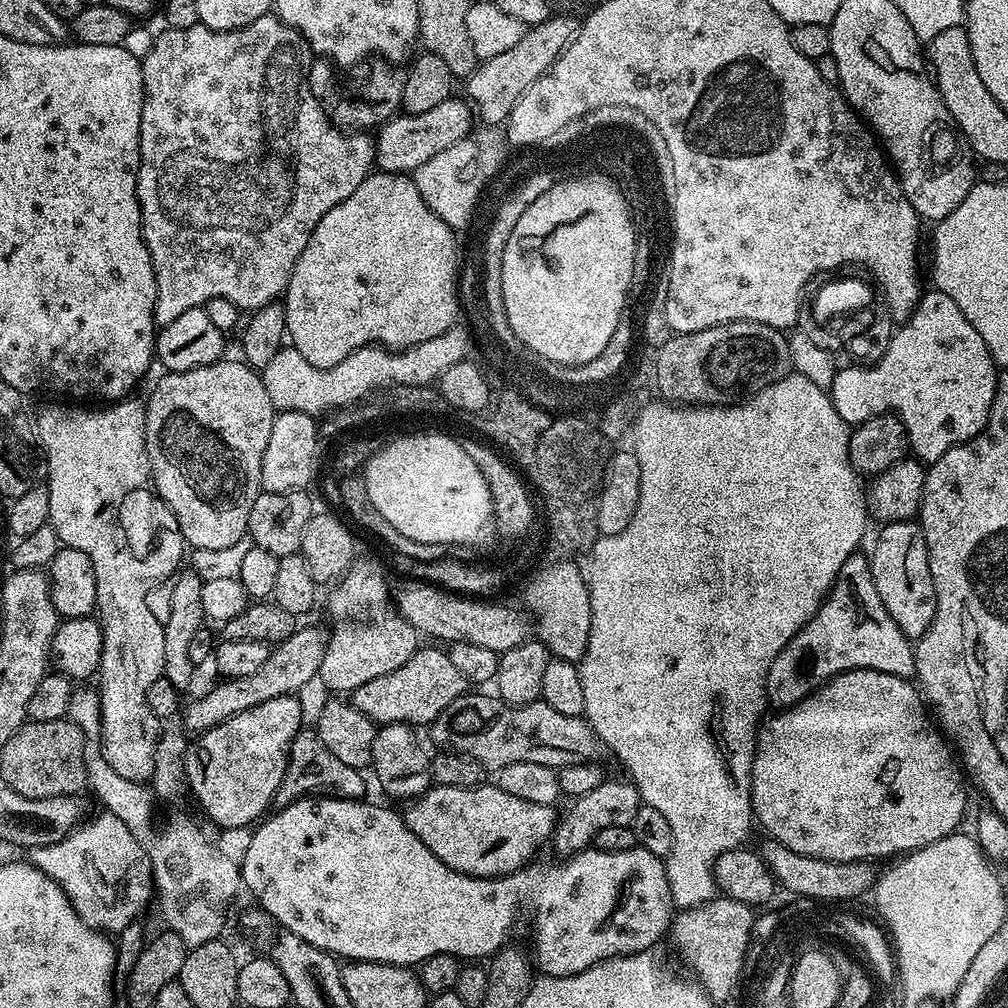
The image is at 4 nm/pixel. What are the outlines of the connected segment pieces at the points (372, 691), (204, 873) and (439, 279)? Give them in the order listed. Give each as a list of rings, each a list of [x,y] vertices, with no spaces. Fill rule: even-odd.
[[[417,647],[415,654],[406,662],[402,662],[402,666],[398,666],[398,670],[390,670],[390,674],[382,674],[382,678],[374,678],[354,689],[350,694],[350,703],[353,707],[361,711],[377,726],[385,724],[431,725],[440,717],[442,710],[446,710],[446,706],[450,706],[459,696],[465,695],[466,681],[463,674],[454,667],[454,662],[450,662],[448,653],[443,647],[428,647],[432,648]]]
[[[95,755],[87,757],[88,784],[100,799],[99,807],[126,825],[152,863],[154,896],[157,901],[160,899],[166,928],[178,934],[188,948],[217,939],[224,928],[224,911],[236,891],[242,888],[240,864],[232,861],[218,845],[212,844],[198,825],[188,820],[168,820],[161,828],[152,824],[158,806],[153,789],[147,783],[136,784],[130,778],[122,778],[122,774],[117,774],[105,762],[103,755]]]
[[[373,171],[364,179],[362,186],[358,186],[358,190],[354,190],[354,194],[350,194],[350,198],[338,202],[338,206],[334,206],[334,210],[327,212],[322,218],[322,222],[318,222],[318,226],[314,226],[314,230],[310,234],[310,242],[306,242],[306,250],[302,250],[302,254],[290,274],[290,282],[282,297],[282,303],[288,327],[286,336],[291,347],[296,348],[298,354],[302,354],[302,358],[306,358],[306,362],[310,362],[310,366],[329,368],[338,366],[338,362],[342,362],[342,358],[346,358],[346,354],[359,348],[383,346],[389,350],[399,350],[414,346],[418,342],[430,342],[430,338],[438,338],[438,334],[446,334],[446,330],[453,326],[457,315],[453,310],[454,302],[450,300],[450,288],[452,287],[450,281],[458,276],[456,236],[457,233],[452,227],[446,222],[442,222],[442,218],[438,218],[438,214],[434,214],[434,210],[430,210],[430,206],[426,206],[426,202],[422,202],[422,194],[418,194],[418,186],[412,181],[411,175]]]

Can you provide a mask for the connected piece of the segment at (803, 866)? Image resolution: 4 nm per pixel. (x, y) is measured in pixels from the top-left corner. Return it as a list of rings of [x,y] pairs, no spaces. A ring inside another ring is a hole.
[[[765,839],[765,844],[758,848],[760,857],[764,859],[764,864],[772,871],[777,885],[784,888],[793,897],[804,897],[823,902],[846,902],[842,900],[852,900],[855,896],[860,896],[864,891],[871,889],[875,885],[878,875],[877,869],[871,863],[859,860],[858,862],[830,862],[829,860],[819,860],[810,858],[806,854],[794,854],[786,846],[782,846],[776,840]]]

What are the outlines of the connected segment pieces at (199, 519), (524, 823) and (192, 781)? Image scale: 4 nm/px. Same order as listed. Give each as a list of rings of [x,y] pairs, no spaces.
[[[221,358],[213,364],[198,366],[194,370],[185,372],[163,373],[164,377],[152,388],[152,393],[146,399],[144,410],[144,444],[148,448],[148,461],[152,467],[152,481],[156,483],[156,493],[166,502],[166,506],[174,514],[178,522],[180,532],[184,535],[185,545],[193,549],[223,550],[234,546],[239,539],[246,536],[248,519],[250,518],[250,506],[254,506],[254,498],[258,498],[261,492],[260,479],[262,478],[262,454],[266,454],[266,442],[270,442],[270,430],[276,421],[278,410],[270,402],[270,394],[266,394],[264,377],[255,368],[249,368],[239,359],[228,360]]]
[[[491,782],[477,788],[438,784],[407,801],[405,808],[404,824],[434,858],[446,862],[450,870],[482,878],[509,876],[524,867],[543,844],[551,841],[558,823],[553,805],[514,798]]]
[[[295,695],[270,698],[270,702],[262,702],[250,710],[242,710],[242,714],[234,714],[226,722],[214,726],[209,732],[191,741],[185,758],[186,788],[189,793],[192,791],[201,810],[218,827],[244,828],[247,824],[255,825],[273,807],[276,791],[286,774],[292,739],[302,731],[300,719],[304,712],[296,699]]]

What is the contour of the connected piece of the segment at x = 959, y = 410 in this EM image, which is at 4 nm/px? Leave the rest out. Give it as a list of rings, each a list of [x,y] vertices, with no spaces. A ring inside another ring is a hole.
[[[935,290],[925,291],[921,295],[918,306],[910,314],[908,320],[903,321],[893,331],[890,347],[886,350],[886,354],[882,354],[882,358],[877,364],[871,366],[851,366],[852,368],[841,367],[836,373],[834,382],[830,389],[832,397],[832,405],[834,410],[838,410],[838,414],[850,426],[859,426],[867,422],[875,416],[883,416],[891,414],[897,416],[898,419],[906,426],[908,431],[908,447],[911,455],[921,462],[931,462],[942,458],[942,454],[946,454],[946,450],[950,450],[956,444],[964,444],[970,438],[974,438],[984,429],[988,421],[988,415],[992,409],[994,402],[994,394],[996,393],[996,377],[998,375],[998,365],[992,359],[990,350],[986,346],[986,342],[982,342],[982,334],[978,334],[978,330],[974,330],[974,326],[970,326],[970,322],[966,322],[966,314],[962,314],[962,310],[958,310],[958,305],[950,298],[946,298],[946,294]]]

